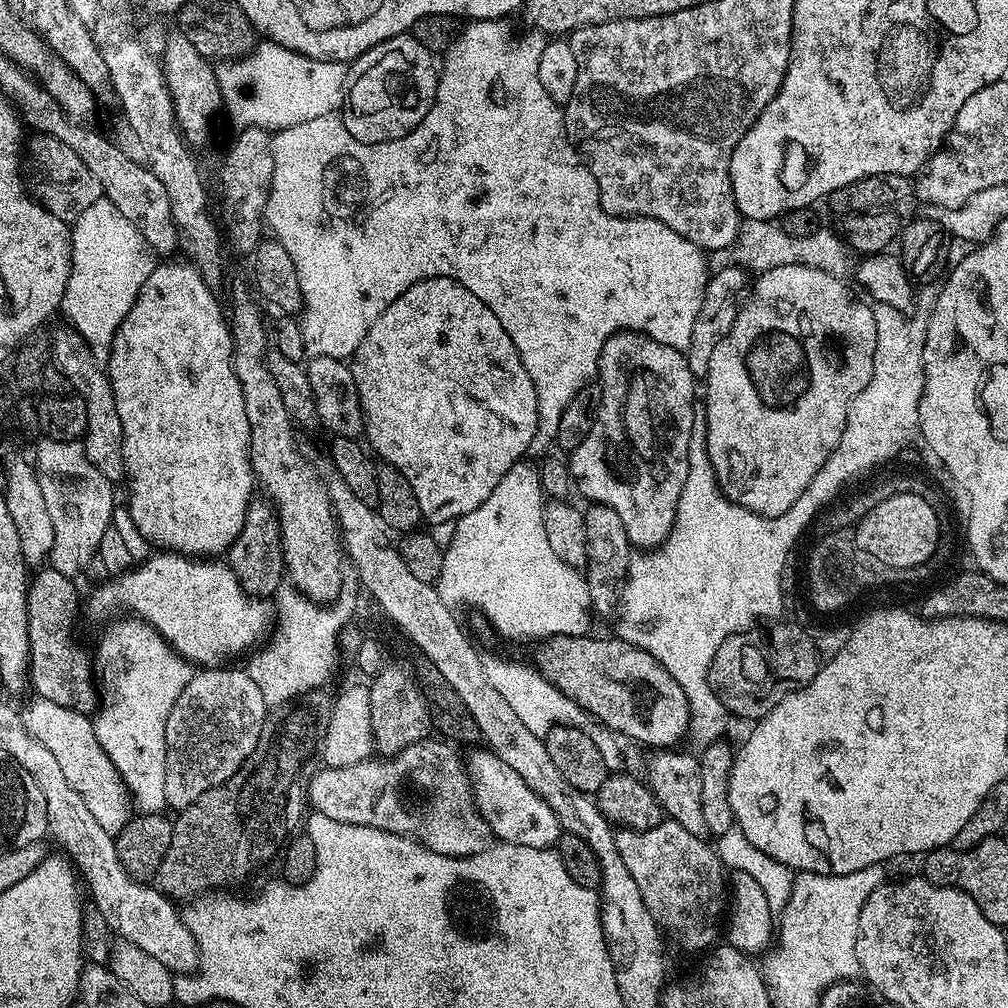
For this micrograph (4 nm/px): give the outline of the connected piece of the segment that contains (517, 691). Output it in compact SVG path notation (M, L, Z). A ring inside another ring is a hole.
M488 657L483 661L484 673L490 686L497 690L498 694L508 703L510 710L518 715L522 724L536 737L545 739L552 728L580 728L594 742L598 752L602 755L603 762L609 773L618 774L625 768L626 747L629 740L621 732L612 731L591 718L588 712L582 710L577 703L570 698L566 698L561 691L558 691L550 682L546 682L543 675L537 672L535 667L514 666L502 658Z

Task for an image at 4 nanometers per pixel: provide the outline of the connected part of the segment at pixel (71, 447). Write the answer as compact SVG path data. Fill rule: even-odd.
M47 438L41 439L41 441L41 444L36 448L34 467L38 486L42 488L42 499L46 502L46 511L50 514L50 523L54 526L54 544L50 564L62 574L75 577L79 568L86 567L91 560L93 562L99 550L102 534L105 533L107 527L113 525L112 488L114 486L111 481L102 478L102 474L98 474L98 470L94 470L94 466L90 466L84 453L83 443L74 440L49 440Z

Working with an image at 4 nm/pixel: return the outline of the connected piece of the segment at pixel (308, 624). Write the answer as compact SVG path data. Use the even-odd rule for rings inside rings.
M290 582L278 586L272 597L278 616L276 640L260 654L253 655L246 670L257 683L263 702L269 709L276 710L308 691L324 686L340 662L340 631L347 627L346 617L350 612L342 604L321 606L308 600Z

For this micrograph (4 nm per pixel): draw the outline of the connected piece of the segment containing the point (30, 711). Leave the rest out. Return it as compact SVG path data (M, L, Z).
M32 698L32 701L22 708L22 719L26 730L34 738L38 738L38 742L42 742L42 746L46 746L50 754L54 754L66 782L70 782L70 786L74 786L74 790L82 794L82 802L86 802L86 807L90 814L94 814L98 826L113 834L121 832L130 819L130 793L120 779L118 770L102 750L92 729L92 720L83 712L76 712L73 708L58 706L58 702L39 698Z

